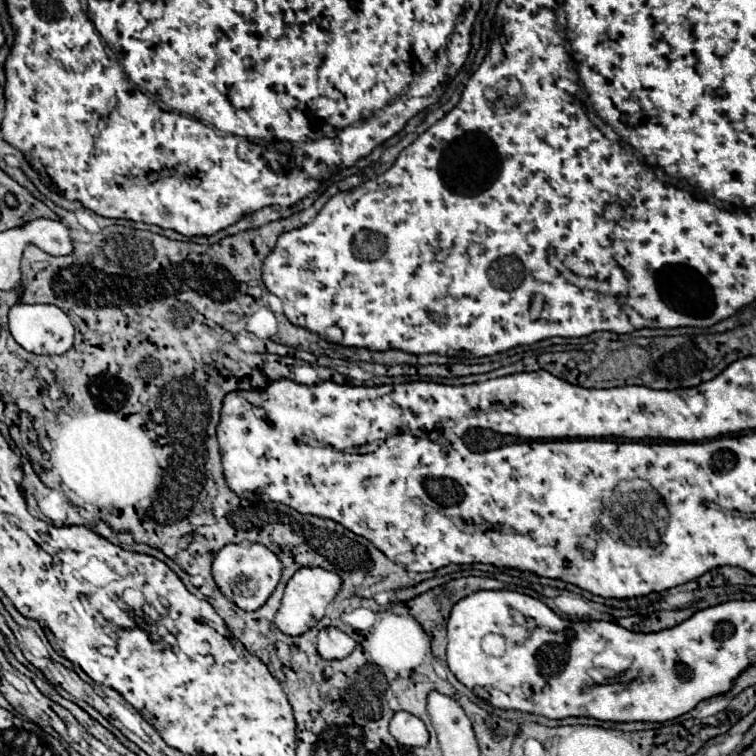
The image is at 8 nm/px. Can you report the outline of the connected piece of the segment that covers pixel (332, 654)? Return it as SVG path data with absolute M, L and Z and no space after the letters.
M323 628L317 638L317 652L325 660L341 660L349 656L355 648L355 640L339 628Z

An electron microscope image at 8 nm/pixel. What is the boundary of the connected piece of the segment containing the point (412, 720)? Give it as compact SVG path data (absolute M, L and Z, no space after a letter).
M397 712L389 724L389 730L393 738L403 746L427 746L429 742L425 724L409 712Z

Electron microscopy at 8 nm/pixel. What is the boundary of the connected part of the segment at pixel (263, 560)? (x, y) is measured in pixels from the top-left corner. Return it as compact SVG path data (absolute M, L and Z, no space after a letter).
M227 544L215 554L213 578L217 588L223 592L227 600L237 604L241 610L253 612L253 610L259 610L275 590L281 578L281 562L263 544L249 544L249 546Z

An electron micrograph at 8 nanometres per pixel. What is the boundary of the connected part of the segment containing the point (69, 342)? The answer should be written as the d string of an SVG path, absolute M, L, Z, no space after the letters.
M17 303L9 310L9 330L13 334L13 338L29 352L35 354L63 354L73 346L73 324L69 320L69 316L53 306L53 304L29 304Z

